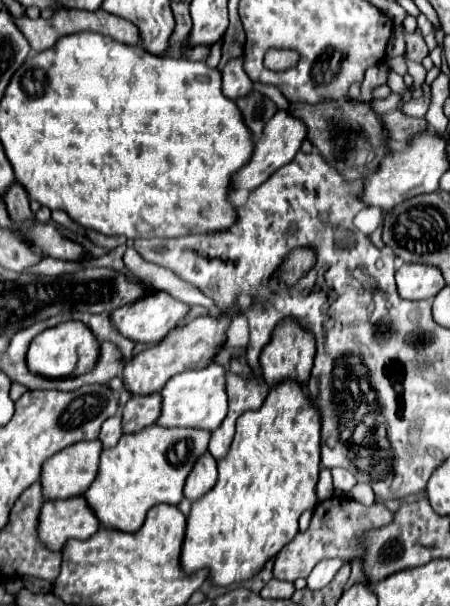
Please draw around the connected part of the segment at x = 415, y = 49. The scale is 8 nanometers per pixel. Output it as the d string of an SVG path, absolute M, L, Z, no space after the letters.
M404 31L404 41L406 41L408 59L420 63L424 57L428 57L430 51L428 51L428 47L426 47L426 43L424 43L424 39L422 39L420 33L406 33Z

